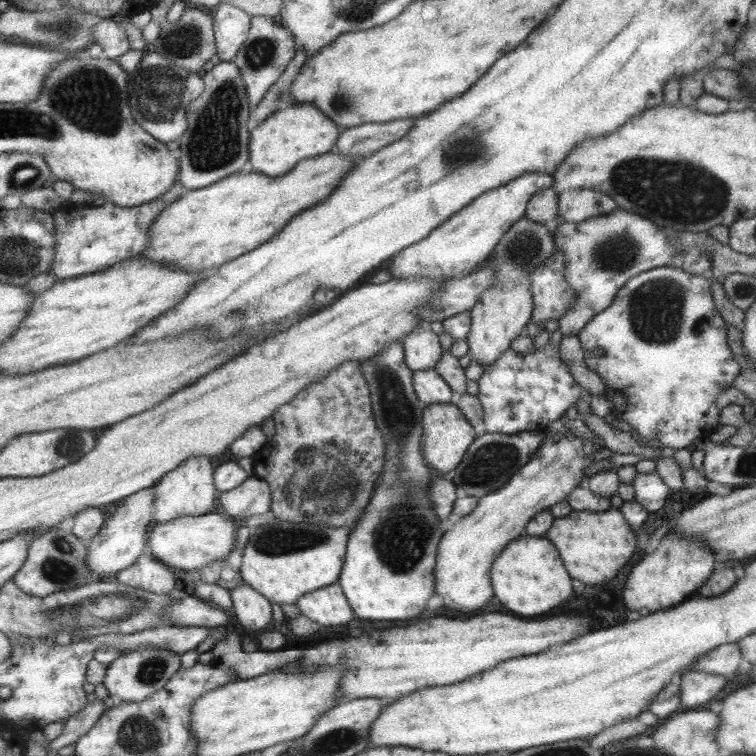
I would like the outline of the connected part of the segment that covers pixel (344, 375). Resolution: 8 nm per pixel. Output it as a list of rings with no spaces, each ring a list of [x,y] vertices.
[[[360,361],[344,362],[324,380],[310,385],[294,401],[281,406],[274,420],[278,433],[269,443],[272,450],[269,460],[254,466],[256,476],[272,486],[274,516],[292,522],[310,521],[335,527],[350,527],[354,521],[359,521],[375,497],[386,454],[386,443],[380,433],[373,390],[364,374],[364,364]]]

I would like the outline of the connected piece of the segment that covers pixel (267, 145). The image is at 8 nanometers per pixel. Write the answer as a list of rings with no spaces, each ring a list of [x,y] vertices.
[[[310,102],[298,106],[293,104],[288,110],[279,110],[252,132],[254,136],[251,162],[254,170],[268,174],[272,178],[290,174],[303,160],[330,154],[339,145],[342,134],[338,124]]]

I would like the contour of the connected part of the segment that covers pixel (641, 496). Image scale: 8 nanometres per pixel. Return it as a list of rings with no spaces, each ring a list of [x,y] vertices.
[[[637,473],[632,487],[635,491],[635,500],[648,512],[656,512],[662,509],[669,499],[671,489],[658,473]]]

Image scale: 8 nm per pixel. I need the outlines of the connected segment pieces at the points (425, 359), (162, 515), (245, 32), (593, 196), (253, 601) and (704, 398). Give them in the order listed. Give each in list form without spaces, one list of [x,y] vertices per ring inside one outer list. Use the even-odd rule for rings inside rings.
[[[423,321],[416,332],[408,333],[402,340],[407,365],[414,372],[435,368],[444,352],[440,345],[440,335],[432,331],[430,324],[431,322]]]
[[[210,456],[194,457],[180,465],[180,468],[168,473],[167,477],[155,486],[156,524],[172,522],[176,518],[186,516],[198,517],[214,513],[214,509],[220,506],[222,496],[216,483],[218,467]]]
[[[222,3],[215,16],[218,52],[222,61],[235,61],[251,38],[254,16],[235,4]]]
[[[571,188],[559,193],[558,198],[558,217],[570,222],[585,221],[616,209],[610,195],[594,189]]]
[[[248,583],[232,591],[240,623],[250,630],[264,630],[274,623],[274,603]]]
[[[666,264],[658,268],[652,268],[647,272],[638,274],[636,277],[630,278],[625,282],[624,286],[618,290],[616,298],[613,298],[612,304],[606,306],[606,310],[600,311],[586,326],[577,334],[581,347],[585,350],[585,363],[590,370],[596,371],[603,382],[605,383],[604,395],[613,403],[611,413],[615,414],[616,418],[622,418],[631,424],[641,437],[641,441],[647,445],[657,445],[661,448],[670,446],[674,449],[685,449],[692,446],[694,440],[700,438],[706,430],[715,429],[720,424],[720,413],[728,404],[743,405],[748,399],[744,392],[732,386],[732,382],[738,374],[740,374],[740,363],[734,358],[734,353],[730,350],[728,344],[728,329],[729,327],[724,321],[724,317],[716,308],[711,280],[704,276],[696,276],[685,272],[679,264]],[[600,348],[604,354],[591,354],[590,350]]]

